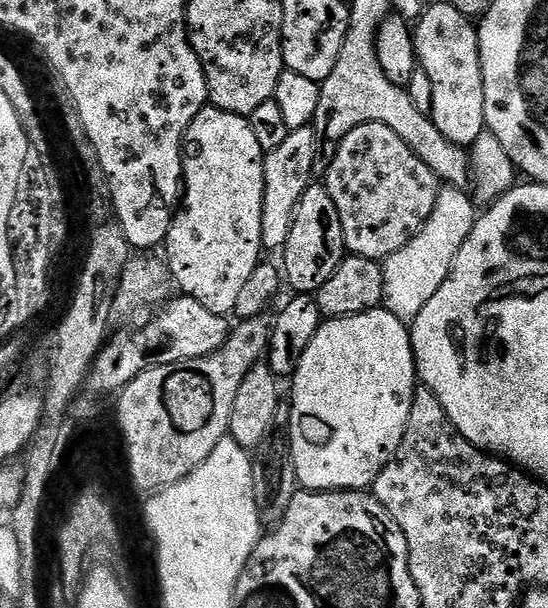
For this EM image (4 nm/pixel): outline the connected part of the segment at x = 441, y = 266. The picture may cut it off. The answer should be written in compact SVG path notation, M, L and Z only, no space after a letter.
M440 186L437 205L433 205L433 213L429 213L429 221L425 221L421 233L417 233L409 245L382 260L385 310L402 323L410 325L413 322L417 313L421 313L421 309L425 309L425 305L437 294L437 289L445 285L445 277L449 277L453 261L457 253L461 253L461 245L465 245L469 233L473 233L476 218L477 204L464 188Z

